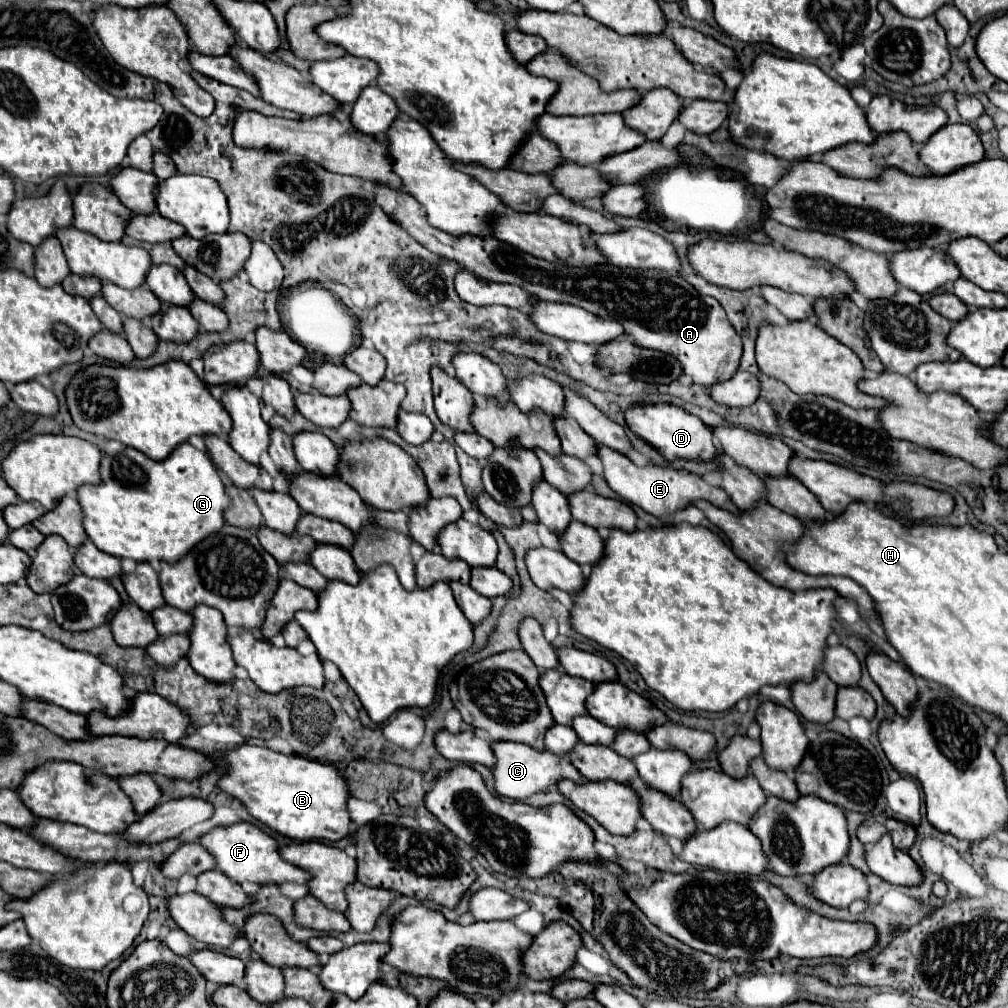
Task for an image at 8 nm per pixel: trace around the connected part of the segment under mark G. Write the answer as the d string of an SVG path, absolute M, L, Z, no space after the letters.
M184 442L166 460L150 460L146 454L126 448L120 454L104 456L100 464L102 484L84 484L78 488L78 502L84 510L84 528L88 538L106 554L118 558L132 558L136 562L178 562L198 540L212 536L212 532L222 530L224 512L230 508L230 496L226 486L206 452L196 450L192 444Z

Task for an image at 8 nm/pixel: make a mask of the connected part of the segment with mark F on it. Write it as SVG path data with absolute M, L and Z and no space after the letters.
M236 822L230 826L214 826L210 832L202 834L198 842L214 856L216 868L226 874L230 880L236 880L238 884L252 882L252 884L280 884L280 882L296 882L306 884L310 880L310 874L296 868L294 864L282 860L278 856L278 844L274 838L270 838L266 832L262 832L258 826L250 822Z

